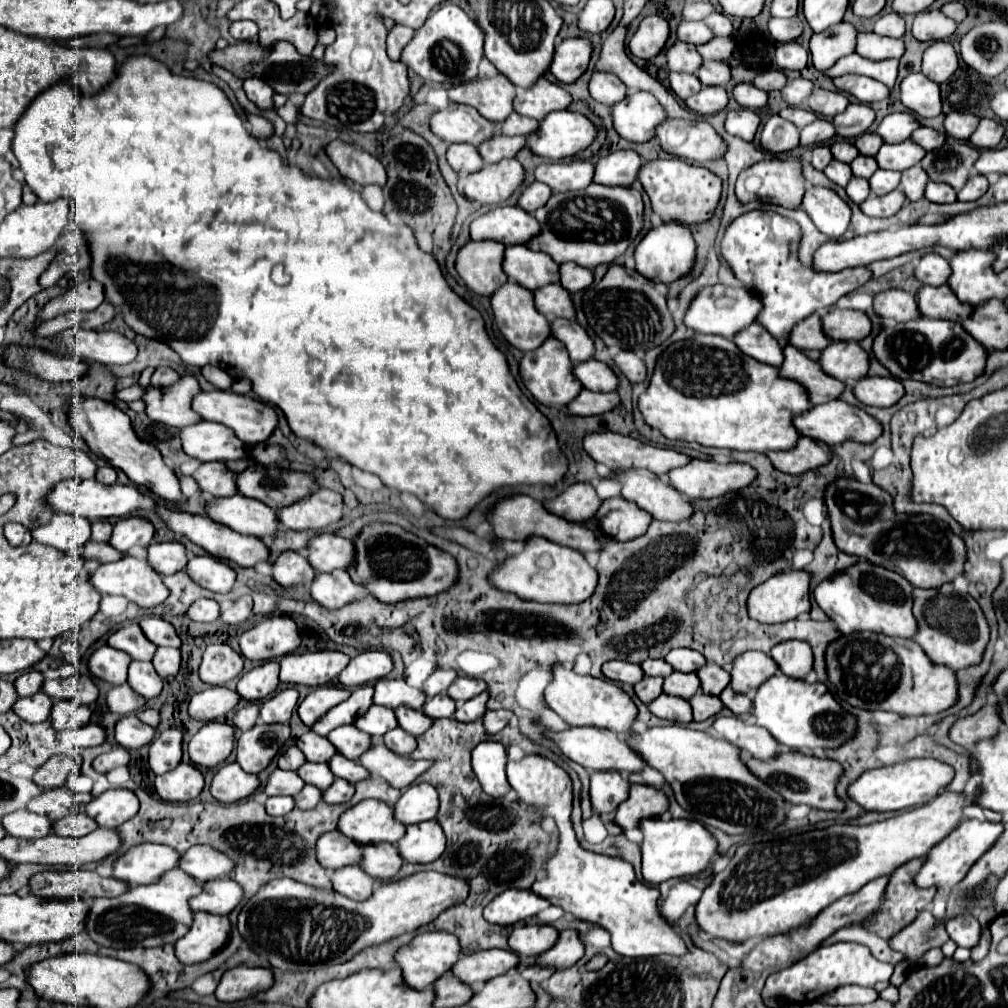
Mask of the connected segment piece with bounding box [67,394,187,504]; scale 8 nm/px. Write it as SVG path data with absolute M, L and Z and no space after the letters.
M73 394L71 402L67 404L67 414L69 414L69 422L71 422L73 430L87 442L87 446L91 448L91 452L95 456L105 458L107 464L123 470L131 482L135 482L137 486L145 486L159 498L173 502L173 504L187 502L187 496L179 488L179 478L163 462L159 450L153 444L147 444L135 436L129 416L125 412L121 412L113 402Z

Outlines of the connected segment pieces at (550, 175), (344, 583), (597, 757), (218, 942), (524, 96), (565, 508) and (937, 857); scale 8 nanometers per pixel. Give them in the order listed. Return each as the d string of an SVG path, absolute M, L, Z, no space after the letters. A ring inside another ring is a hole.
M589 160L541 164L535 170L535 178L543 184L549 184L553 192L571 192L587 188L593 182L593 176L595 176L595 164Z
M339 570L333 574L319 574L311 584L313 600L329 610L355 602L365 594L367 594L365 586L355 584L347 570Z
M569 728L565 732L553 732L549 730L549 736L559 744L561 752L569 756L573 762L581 764L585 770L617 770L617 772L641 772L647 762L639 758L639 754L627 744L625 738L621 738L617 732L611 730L599 730L599 728Z
M195 912L195 922L187 936L177 940L175 954L183 964L199 964L217 954L229 940L231 922L227 916Z
M539 78L537 84L529 90L521 90L515 96L515 112L535 120L543 120L549 112L567 110L571 96L557 84L551 84L545 78Z
M573 484L565 492L561 492L555 500L549 500L545 508L549 512L555 512L557 516L563 516L565 520L571 522L587 522L593 520L599 506L601 498L595 494L595 488L591 484Z
M963 820L941 844L931 848L931 852L927 854L921 870L915 874L913 884L917 888L931 888L931 886L937 888L937 894L933 898L933 908L931 908L931 914L935 918L943 918L947 896L949 896L951 888L955 884L959 884L967 876L969 868L991 848L991 844L995 844L995 840L999 838L1001 832L1003 832L1003 824L979 822L979 820Z

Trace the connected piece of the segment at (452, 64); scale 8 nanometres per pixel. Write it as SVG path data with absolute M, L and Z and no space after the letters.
M445 2L445 6L431 14L415 32L415 38L403 50L401 62L425 80L459 86L477 78L479 62L483 58L483 38L485 36L481 28L465 14L465 10L451 2Z

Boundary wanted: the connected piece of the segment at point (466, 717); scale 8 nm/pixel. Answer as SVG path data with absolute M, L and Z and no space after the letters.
M481 692L479 696L467 700L467 702L461 702L457 706L457 712L455 712L455 718L461 720L461 722L475 722L479 718L483 718L485 710L487 710L487 700L489 700L489 692Z

